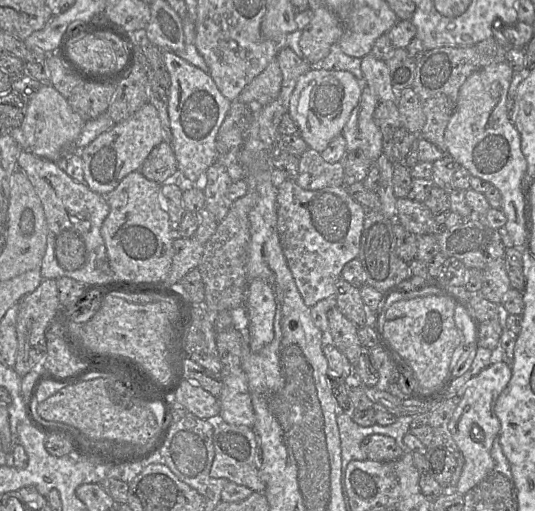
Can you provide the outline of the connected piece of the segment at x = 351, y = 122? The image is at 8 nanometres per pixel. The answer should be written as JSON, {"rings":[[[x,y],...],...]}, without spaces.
{"rings":[[[365,86],[359,103],[342,131],[347,142],[347,150],[361,150],[374,163],[383,153],[384,135],[374,119],[374,112],[379,102],[375,93]]]}

